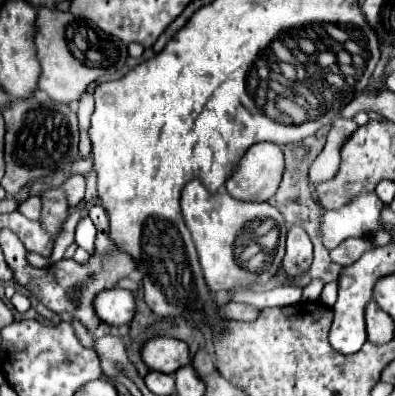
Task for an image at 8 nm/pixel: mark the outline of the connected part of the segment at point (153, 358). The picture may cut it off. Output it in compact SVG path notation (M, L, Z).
M153 337L143 345L141 357L151 371L175 373L177 369L191 363L187 343L171 337Z

